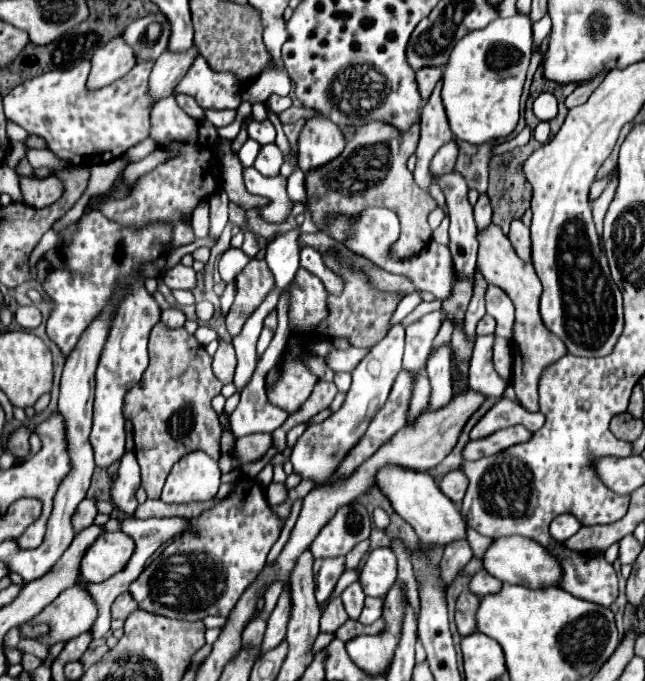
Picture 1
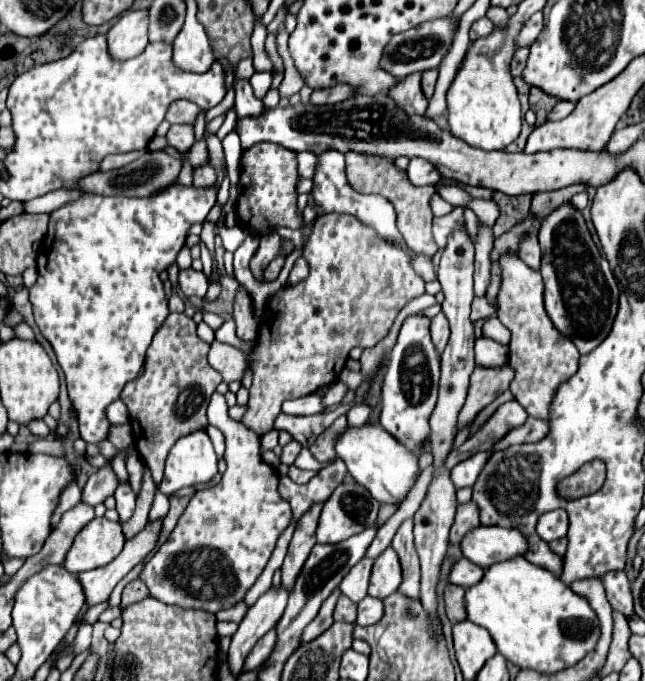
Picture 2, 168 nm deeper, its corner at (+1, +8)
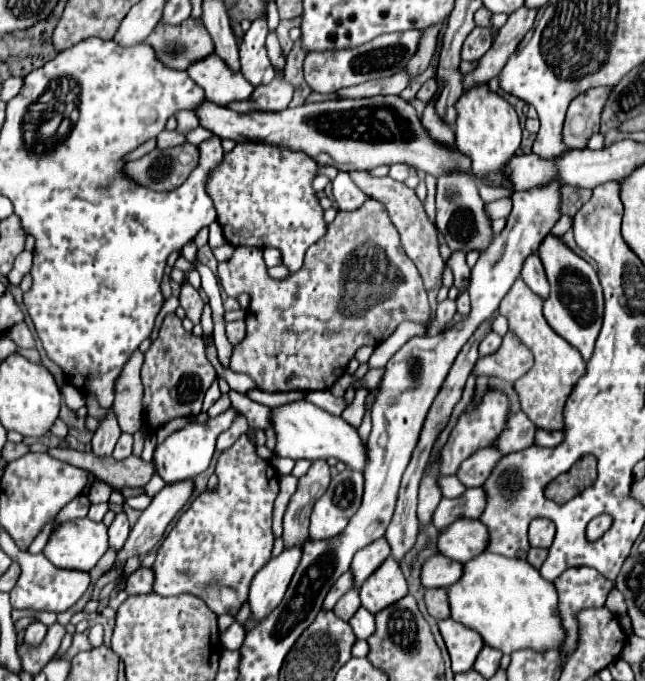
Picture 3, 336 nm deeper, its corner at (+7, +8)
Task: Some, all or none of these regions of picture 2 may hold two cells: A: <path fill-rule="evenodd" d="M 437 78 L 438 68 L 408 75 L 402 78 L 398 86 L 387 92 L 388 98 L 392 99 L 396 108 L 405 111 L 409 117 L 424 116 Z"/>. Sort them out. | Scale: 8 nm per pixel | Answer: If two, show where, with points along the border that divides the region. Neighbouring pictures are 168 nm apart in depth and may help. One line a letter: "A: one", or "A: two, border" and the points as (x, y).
A: two, border (421, 72), (420, 86), (422, 93), (427, 99)

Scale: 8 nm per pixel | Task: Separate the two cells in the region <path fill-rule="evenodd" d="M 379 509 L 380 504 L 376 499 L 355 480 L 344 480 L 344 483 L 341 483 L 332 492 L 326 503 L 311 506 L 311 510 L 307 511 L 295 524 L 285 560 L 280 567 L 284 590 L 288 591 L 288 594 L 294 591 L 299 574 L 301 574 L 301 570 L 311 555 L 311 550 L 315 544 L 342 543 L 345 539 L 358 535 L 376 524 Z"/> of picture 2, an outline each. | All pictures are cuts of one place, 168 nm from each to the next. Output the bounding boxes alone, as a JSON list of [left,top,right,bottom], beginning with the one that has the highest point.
[[316,480,380,544],[280,504,322,594]]

